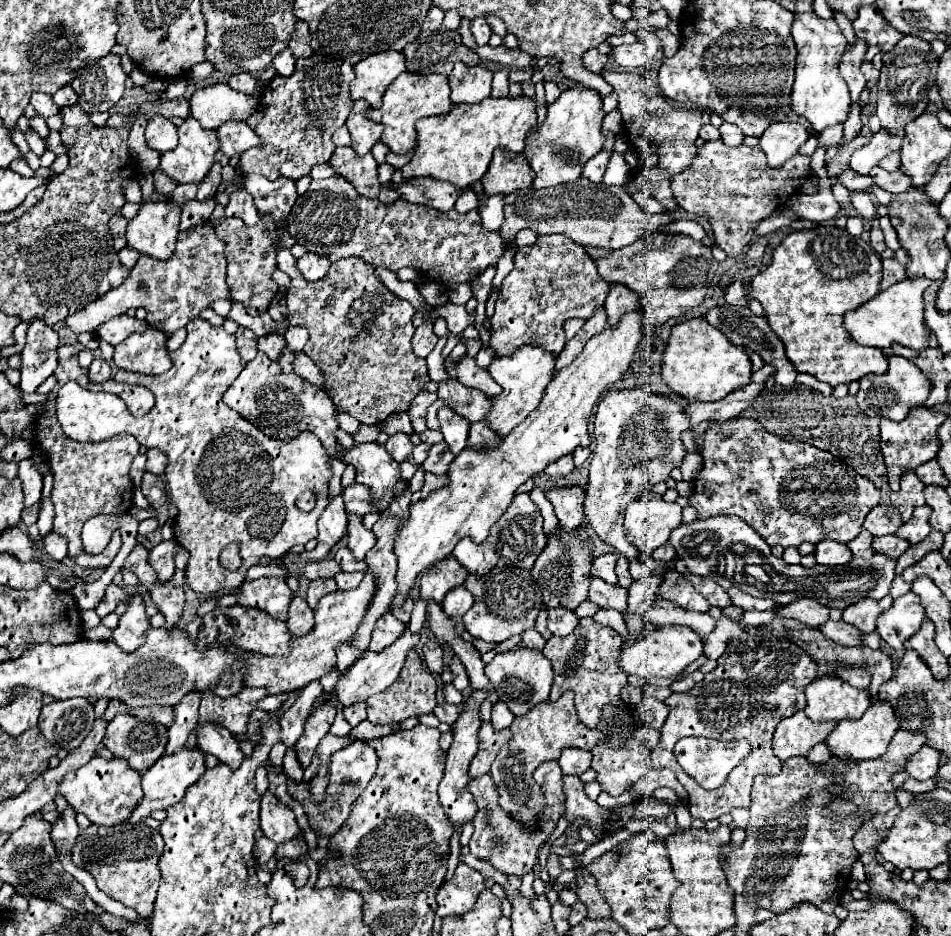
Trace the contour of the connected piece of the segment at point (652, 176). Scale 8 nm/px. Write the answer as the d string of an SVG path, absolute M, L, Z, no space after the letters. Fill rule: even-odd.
M606 71L604 79L618 93L618 111L622 113L622 133L628 137L630 145L634 145L638 149L638 153L642 157L642 163L644 163L638 169L638 173L632 177L632 181L626 185L626 189L630 193L636 191L636 189L644 189L664 209L674 211L676 209L676 201L672 197L670 177L674 173L682 171L684 167L688 167L688 163L696 155L694 141L698 139L698 131L702 127L700 111L676 107L674 103L670 103L666 97L660 95L658 87L654 87L652 81L648 81L640 73ZM646 91L650 91L650 93L646 93Z

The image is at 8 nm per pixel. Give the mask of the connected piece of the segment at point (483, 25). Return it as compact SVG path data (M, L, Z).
M474 19L472 21L472 35L474 35L474 41L478 43L478 45L486 45L488 43L488 39L492 37L492 27L486 23L486 19Z

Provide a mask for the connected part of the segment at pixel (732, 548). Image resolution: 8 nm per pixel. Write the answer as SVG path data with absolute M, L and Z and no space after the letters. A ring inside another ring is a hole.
M710 517L682 525L672 531L670 545L676 549L676 559L682 559L692 575L708 577L724 589L738 587L752 597L770 597L778 605L788 605L802 597L816 599L830 609L846 609L848 605L866 597L880 601L890 593L896 577L896 561L880 553L870 559L854 557L844 567L816 565L812 569L804 569L802 565L788 565L784 559L776 559L770 551L770 545L740 517ZM700 551L710 551L710 555L700 557Z

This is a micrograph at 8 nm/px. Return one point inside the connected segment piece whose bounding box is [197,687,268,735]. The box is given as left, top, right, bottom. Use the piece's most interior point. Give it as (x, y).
(233, 713)

